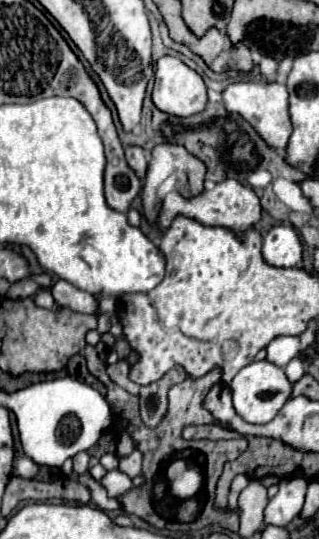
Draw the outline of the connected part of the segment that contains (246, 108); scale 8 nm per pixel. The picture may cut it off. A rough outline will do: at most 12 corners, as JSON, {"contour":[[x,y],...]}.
{"contour":[[231,83],[223,105],[279,151],[291,135],[285,85]]}

